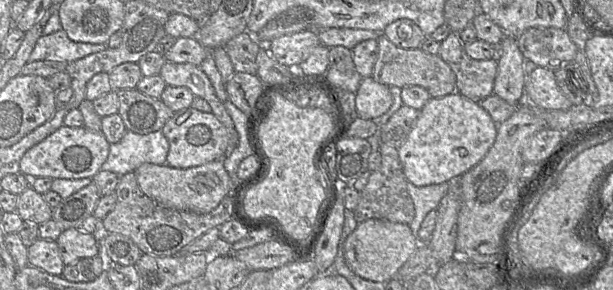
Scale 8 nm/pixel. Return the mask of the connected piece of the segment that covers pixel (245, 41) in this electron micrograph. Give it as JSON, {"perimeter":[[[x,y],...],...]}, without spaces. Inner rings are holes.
{"perimeter":[[[245,31],[229,40],[224,48],[235,72],[257,75],[257,55],[262,46],[265,45],[260,44],[249,31]]]}

